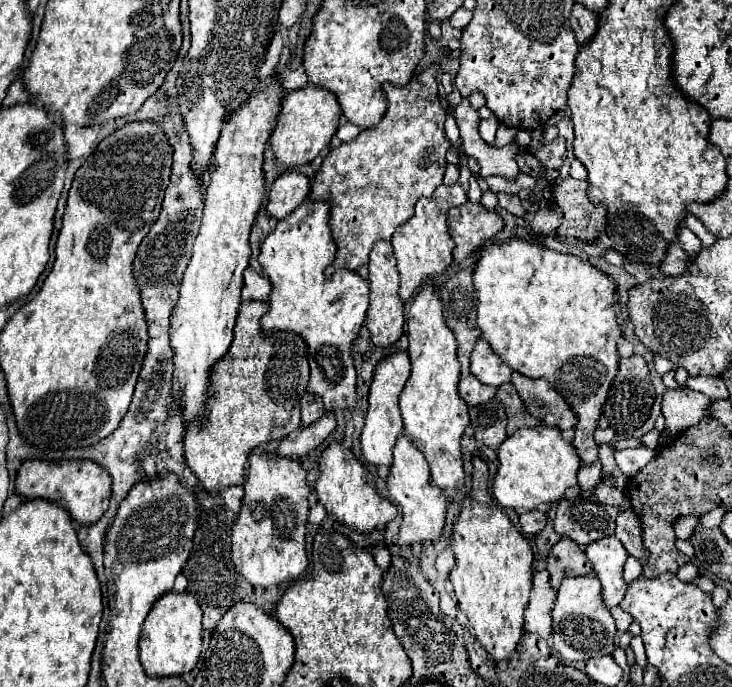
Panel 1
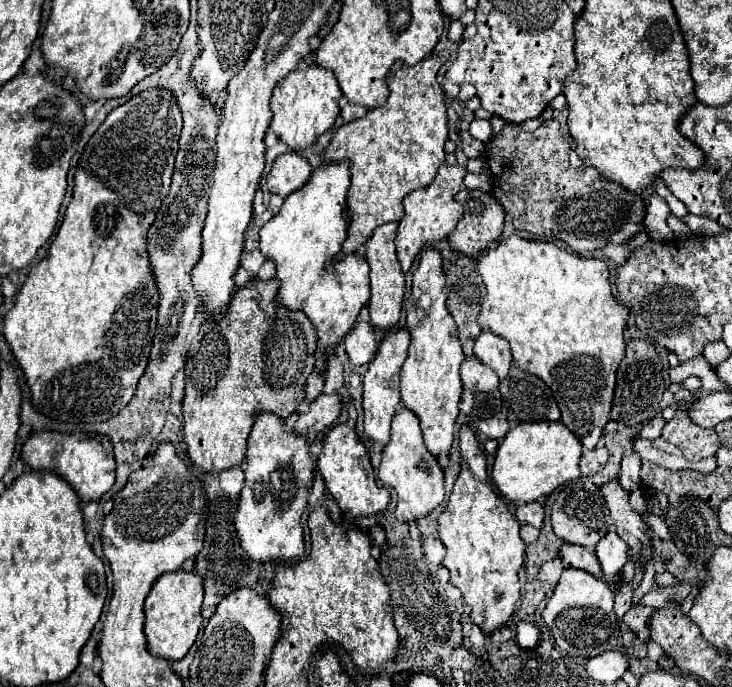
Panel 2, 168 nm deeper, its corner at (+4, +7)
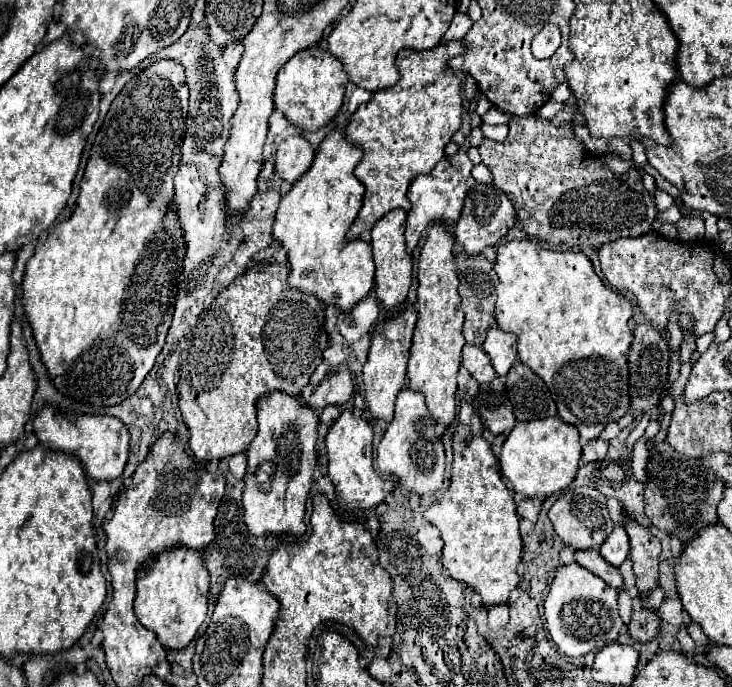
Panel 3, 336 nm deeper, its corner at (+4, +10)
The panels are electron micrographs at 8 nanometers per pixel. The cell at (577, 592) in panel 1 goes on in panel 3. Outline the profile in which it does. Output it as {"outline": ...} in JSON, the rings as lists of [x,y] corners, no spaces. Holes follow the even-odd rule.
{"outline":[[[576,562],[558,568],[544,602],[544,616],[548,622],[548,636],[552,636],[552,644],[560,648],[560,670],[592,668],[594,654],[610,644],[622,628],[618,592]]]}

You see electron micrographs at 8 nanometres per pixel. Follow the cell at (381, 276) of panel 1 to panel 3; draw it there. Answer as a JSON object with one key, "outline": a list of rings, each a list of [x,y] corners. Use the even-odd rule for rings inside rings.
{"outline":[[[402,208],[390,210],[372,228],[372,248],[376,262],[376,294],[386,308],[396,308],[398,304],[402,304],[412,284],[412,256],[406,252],[404,230],[406,230],[406,212]]]}

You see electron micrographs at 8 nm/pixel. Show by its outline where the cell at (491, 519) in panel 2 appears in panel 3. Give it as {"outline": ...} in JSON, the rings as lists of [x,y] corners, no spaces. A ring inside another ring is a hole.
{"outline":[[[460,400],[458,422],[456,422],[456,430],[452,436],[452,450],[454,450],[454,462],[452,462],[450,486],[442,494],[442,498],[438,500],[438,510],[442,512],[442,524],[436,526],[442,534],[442,540],[444,540],[444,548],[442,548],[444,568],[452,578],[474,588],[482,596],[484,606],[506,604],[508,594],[518,586],[516,566],[520,562],[520,550],[522,550],[522,538],[518,532],[516,502],[500,476],[498,458],[494,456],[490,444],[484,438],[484,424],[466,400]]]}

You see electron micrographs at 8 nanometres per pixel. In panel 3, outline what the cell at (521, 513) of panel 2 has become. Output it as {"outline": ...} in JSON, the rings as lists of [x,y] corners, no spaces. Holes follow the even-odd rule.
{"outline":[[[524,498],[520,504],[518,504],[518,516],[530,520],[530,522],[536,522],[538,518],[538,512],[540,512],[540,506],[542,506],[542,500],[540,498]]]}

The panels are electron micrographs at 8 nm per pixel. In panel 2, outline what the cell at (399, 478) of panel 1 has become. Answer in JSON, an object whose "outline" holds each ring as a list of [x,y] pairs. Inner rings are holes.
{"outline":[[[400,409],[392,421],[392,439],[384,447],[378,477],[386,487],[396,491],[396,519],[402,523],[418,521],[420,517],[430,515],[444,499],[444,473],[438,461],[424,449],[420,423],[408,409]]]}

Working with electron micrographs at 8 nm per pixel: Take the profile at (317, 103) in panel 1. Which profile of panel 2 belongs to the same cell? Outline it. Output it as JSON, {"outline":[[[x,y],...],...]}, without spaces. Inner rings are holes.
{"outline":[[[318,65],[296,69],[286,79],[282,79],[272,93],[274,117],[270,123],[270,131],[274,131],[278,139],[284,141],[292,151],[302,151],[334,125],[340,113],[340,97],[342,91],[338,87],[338,81],[334,75],[330,75],[328,69],[322,69]]]}

